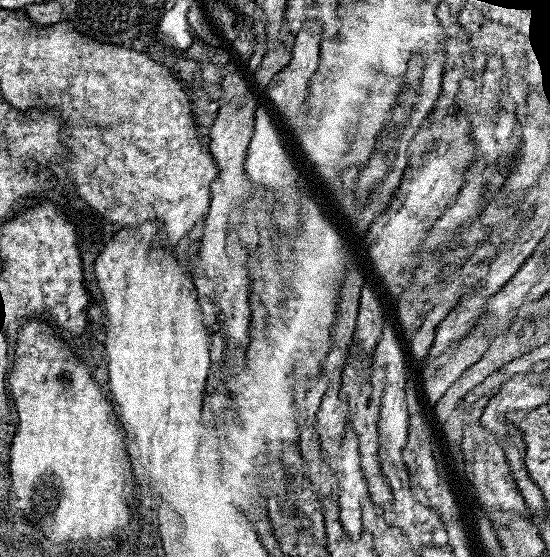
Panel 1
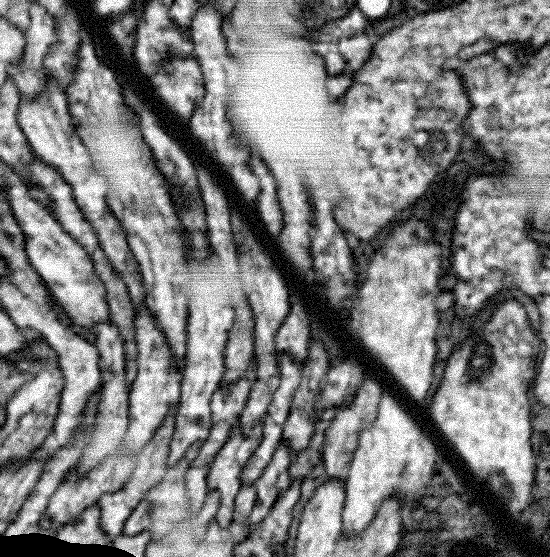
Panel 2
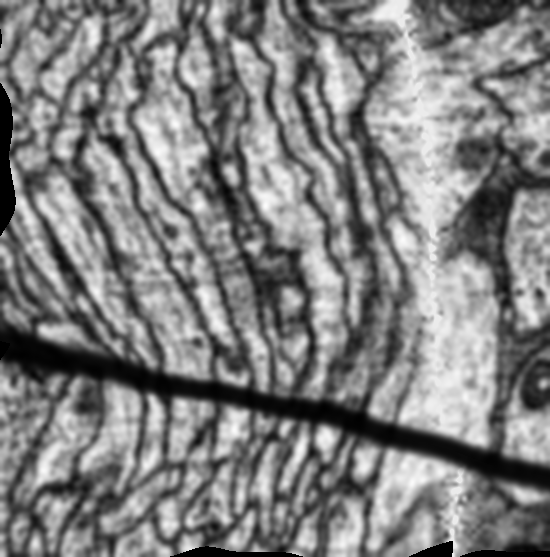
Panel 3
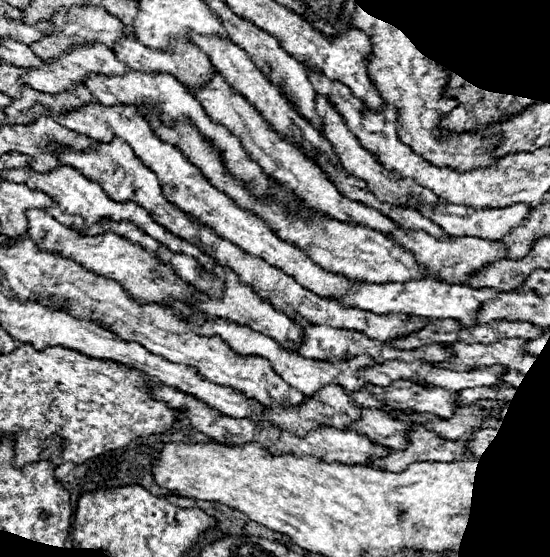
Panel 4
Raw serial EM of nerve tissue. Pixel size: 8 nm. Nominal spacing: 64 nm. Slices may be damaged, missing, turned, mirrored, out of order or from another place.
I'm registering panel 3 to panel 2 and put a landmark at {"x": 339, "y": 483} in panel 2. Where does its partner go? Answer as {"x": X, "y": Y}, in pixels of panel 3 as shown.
{"x": 368, "y": 477}

